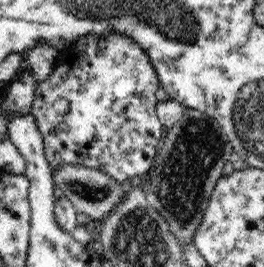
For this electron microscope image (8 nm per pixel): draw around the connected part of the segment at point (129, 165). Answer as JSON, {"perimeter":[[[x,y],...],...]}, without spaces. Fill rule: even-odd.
{"perimeter":[[[111,35],[109,38],[83,38],[75,48],[69,50],[69,68],[58,68],[49,78],[38,84],[35,90],[31,114],[45,144],[44,154],[49,160],[49,167],[78,166],[93,171],[101,171],[121,184],[128,178],[145,174],[153,166],[160,146],[163,125],[156,114],[158,103],[155,92],[160,87],[155,69],[148,63],[147,56],[130,38]],[[58,99],[69,101],[69,112],[59,115],[53,109],[53,102]]]}

